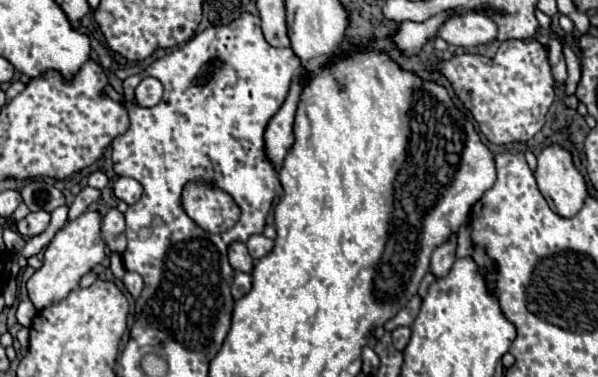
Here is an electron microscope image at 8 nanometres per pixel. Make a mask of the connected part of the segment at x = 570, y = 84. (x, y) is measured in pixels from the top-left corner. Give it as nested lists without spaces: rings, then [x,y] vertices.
[[[569,44],[563,46],[563,54],[565,54],[565,62],[567,62],[567,70],[569,70],[569,78],[565,82],[565,96],[575,96],[579,80],[581,80],[581,66],[577,56],[571,52]]]

